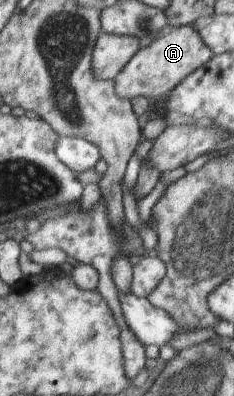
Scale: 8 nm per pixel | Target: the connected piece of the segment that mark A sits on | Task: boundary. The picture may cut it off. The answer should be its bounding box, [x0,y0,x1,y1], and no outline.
[114,24,214,102]

